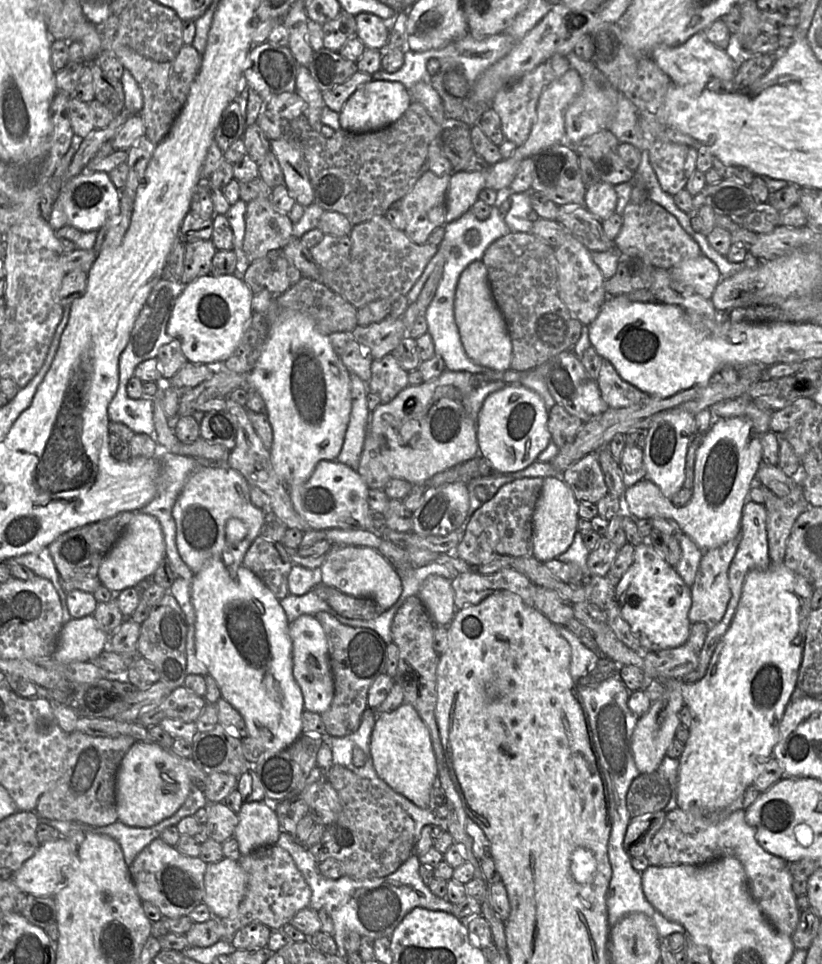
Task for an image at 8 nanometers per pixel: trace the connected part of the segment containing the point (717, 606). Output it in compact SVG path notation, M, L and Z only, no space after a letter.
M741 531L734 539L722 546L704 552L695 581L691 586L692 604L688 613L691 624L704 623L710 630L723 618L731 598L728 571L741 541Z

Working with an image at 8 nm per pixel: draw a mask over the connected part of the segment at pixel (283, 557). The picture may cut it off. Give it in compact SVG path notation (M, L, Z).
M257 536L243 558L250 569L276 596L282 600L290 592L288 575L293 564L289 550L282 543L273 543Z

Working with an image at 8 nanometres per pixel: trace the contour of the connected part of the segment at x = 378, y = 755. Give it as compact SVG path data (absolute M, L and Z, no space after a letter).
M410 704L396 711L379 713L370 739L374 769L395 792L422 809L433 808L431 792L438 784L438 766L429 729Z

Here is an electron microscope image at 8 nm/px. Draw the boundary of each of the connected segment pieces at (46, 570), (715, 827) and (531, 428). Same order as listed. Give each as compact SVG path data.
M45 547L35 553L10 558L6 563L8 567L13 563L24 565L31 569L36 576L46 578L51 581L59 594L61 606L63 606L62 609L64 609L64 605L67 605L67 593L62 587L63 579L60 577L56 569L49 547Z
M676 808L666 814L662 827L653 837L644 855L649 864L656 867L703 865L725 856L737 858L745 868L751 895L764 916L776 931L792 937L797 929L801 912L797 905L798 896L792 887L794 878L790 872L790 863L781 857L768 853L761 847L756 839L755 830L745 820L745 814L746 810L740 809L725 819L711 819L709 815L694 815Z
M506 385L483 401L477 418L477 442L480 458L488 459L500 473L513 473L536 462L551 442L548 410L540 396L522 385Z

